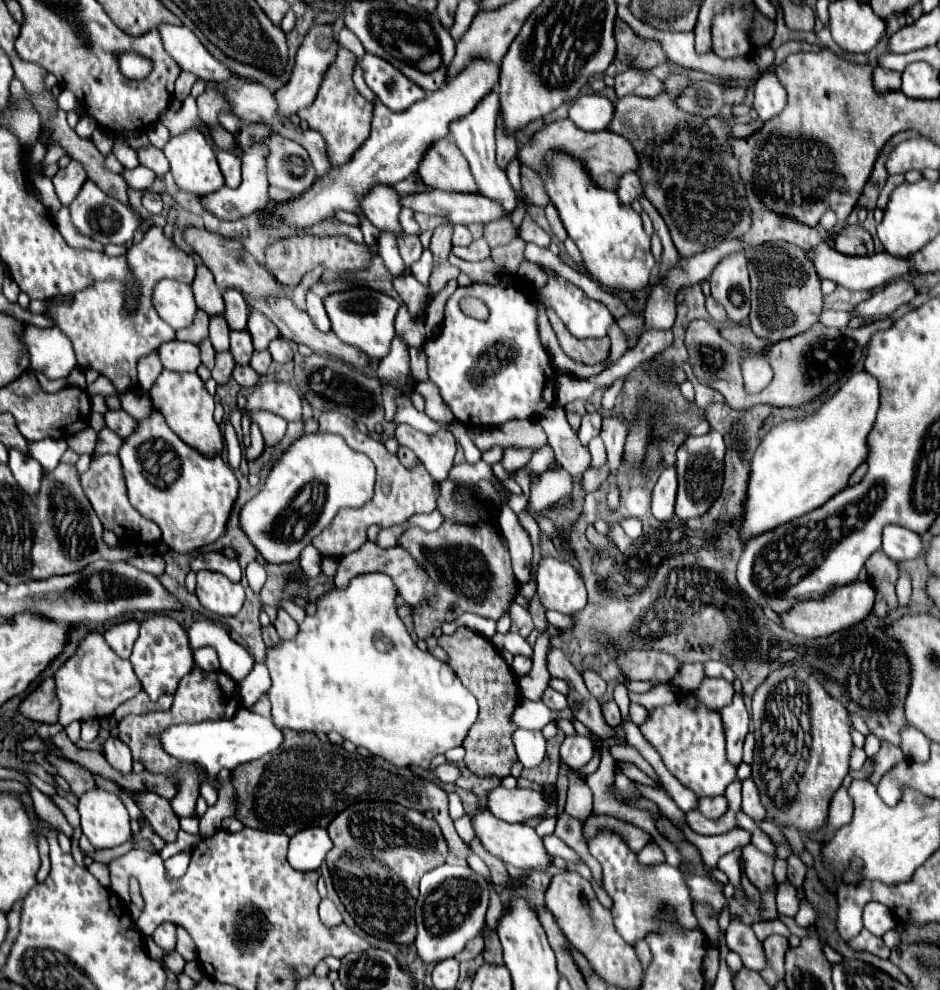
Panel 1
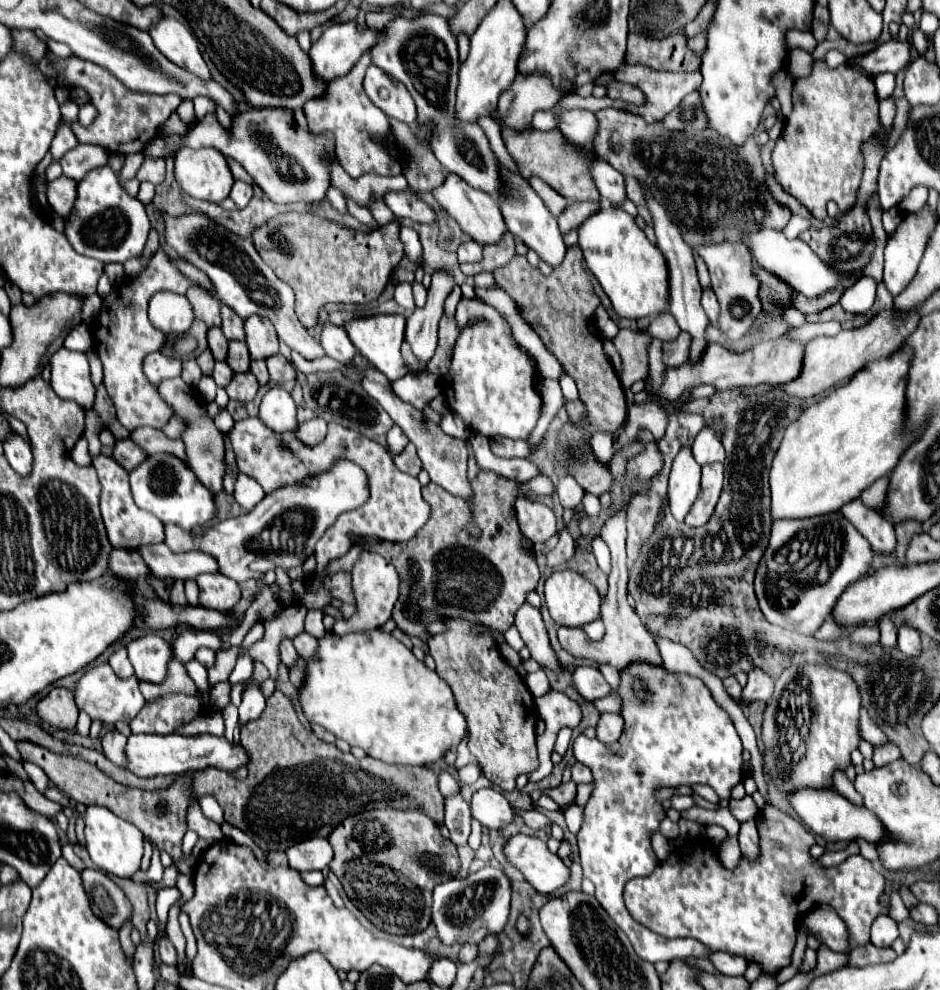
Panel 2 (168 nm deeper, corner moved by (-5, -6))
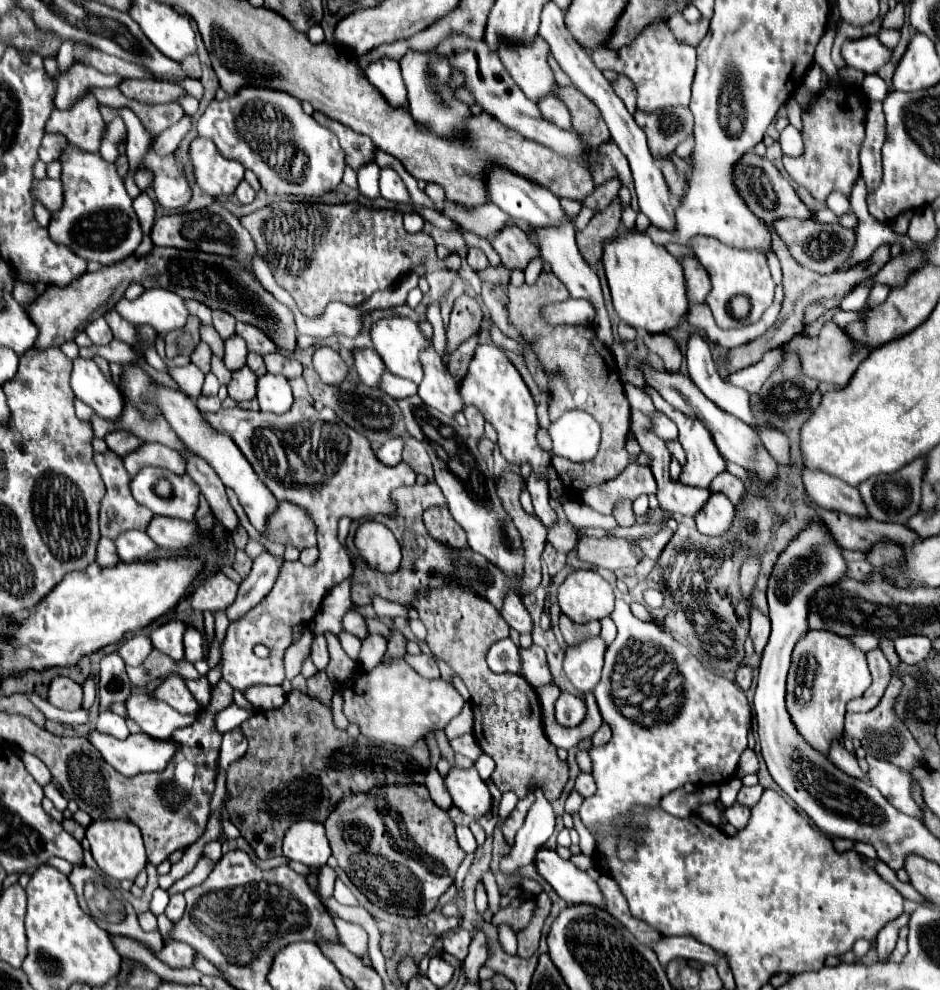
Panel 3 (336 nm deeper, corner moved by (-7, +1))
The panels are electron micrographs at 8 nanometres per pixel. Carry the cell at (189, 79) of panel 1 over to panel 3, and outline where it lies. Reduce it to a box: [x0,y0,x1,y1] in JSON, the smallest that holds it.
[155,116,191,154]

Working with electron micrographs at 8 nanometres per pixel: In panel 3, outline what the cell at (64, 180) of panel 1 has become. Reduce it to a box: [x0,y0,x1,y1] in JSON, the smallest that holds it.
[33,178,61,212]

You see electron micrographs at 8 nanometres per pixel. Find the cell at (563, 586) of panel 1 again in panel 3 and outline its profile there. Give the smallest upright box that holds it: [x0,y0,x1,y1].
[559,570,613,624]

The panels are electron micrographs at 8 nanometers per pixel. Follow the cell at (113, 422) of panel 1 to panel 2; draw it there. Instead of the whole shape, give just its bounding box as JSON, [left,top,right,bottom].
[129,427,185,461]

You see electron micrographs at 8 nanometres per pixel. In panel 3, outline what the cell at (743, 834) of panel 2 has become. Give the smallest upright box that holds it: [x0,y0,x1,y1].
[725,802,751,830]

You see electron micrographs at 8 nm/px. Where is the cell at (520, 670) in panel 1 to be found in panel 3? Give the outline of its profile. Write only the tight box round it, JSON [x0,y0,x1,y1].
[519,644,551,688]

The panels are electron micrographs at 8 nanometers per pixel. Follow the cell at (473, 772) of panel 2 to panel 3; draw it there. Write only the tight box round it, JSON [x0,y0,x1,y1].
[475,754,495,780]

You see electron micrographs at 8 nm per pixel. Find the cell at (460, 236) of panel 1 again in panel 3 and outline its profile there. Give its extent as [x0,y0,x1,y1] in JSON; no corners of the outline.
[467,248,489,270]

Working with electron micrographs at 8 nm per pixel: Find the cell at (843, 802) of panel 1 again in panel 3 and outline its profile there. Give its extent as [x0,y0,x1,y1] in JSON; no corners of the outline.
[829,740,865,780]

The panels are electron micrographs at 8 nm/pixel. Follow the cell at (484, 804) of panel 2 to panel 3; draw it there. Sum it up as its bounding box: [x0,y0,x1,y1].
[443,768,491,818]

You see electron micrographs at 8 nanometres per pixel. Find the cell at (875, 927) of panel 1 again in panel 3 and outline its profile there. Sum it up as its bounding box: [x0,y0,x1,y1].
[877,914,909,962]

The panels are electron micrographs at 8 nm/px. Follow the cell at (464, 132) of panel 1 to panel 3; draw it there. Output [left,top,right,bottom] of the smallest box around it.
[533,226,613,348]

